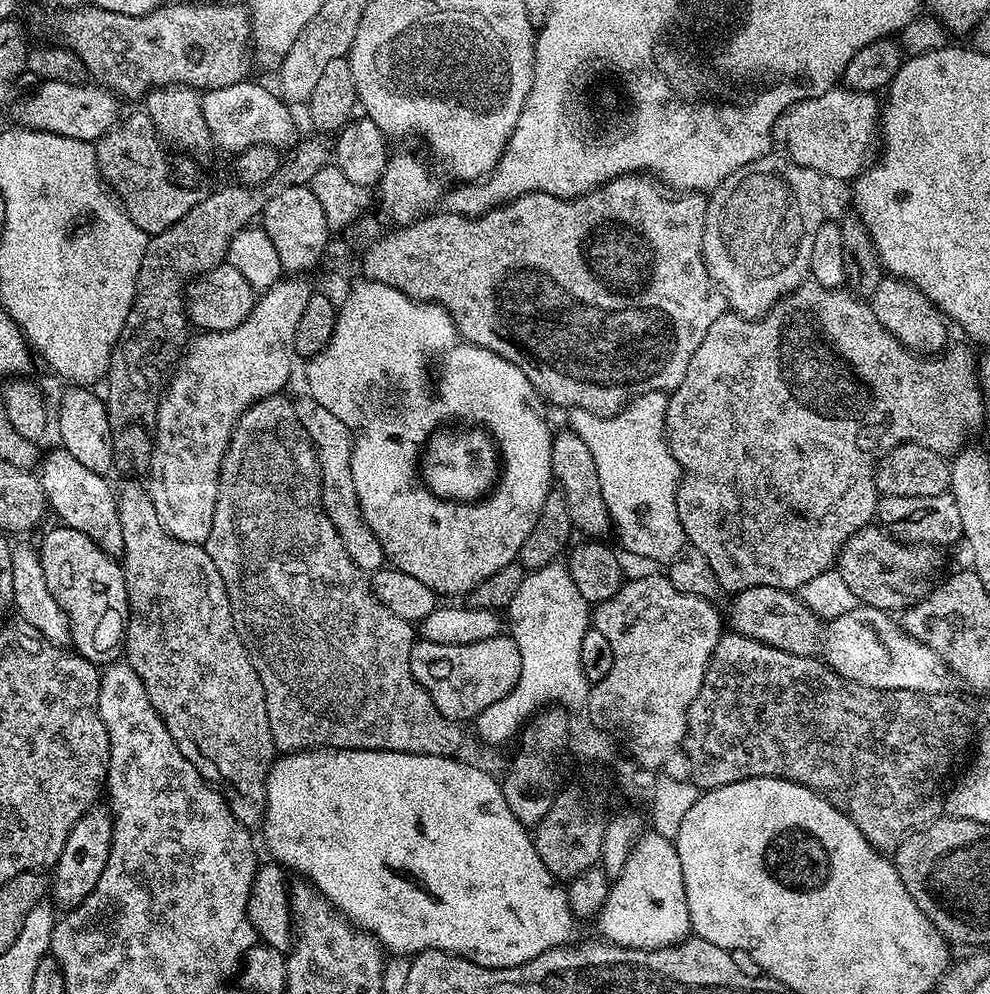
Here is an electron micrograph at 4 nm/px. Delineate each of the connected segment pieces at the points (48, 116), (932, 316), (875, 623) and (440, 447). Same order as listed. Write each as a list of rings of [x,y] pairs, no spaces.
[[[44,80],[40,85],[41,88],[22,97],[17,104],[15,101],[15,123],[21,128],[33,128],[36,132],[53,132],[66,138],[95,142],[117,123],[117,97],[95,82],[70,85],[58,80]]]
[[[885,275],[880,281],[878,290],[874,290],[874,294],[870,297],[870,303],[878,322],[882,322],[888,333],[910,351],[930,356],[943,353],[949,347],[949,321],[944,313],[934,306],[934,302],[930,302],[930,298],[926,298],[926,294],[922,294],[922,290],[918,290],[910,282]]]
[[[857,603],[854,610],[827,621],[822,632],[822,659],[842,678],[878,690],[948,692],[954,677],[942,658],[918,638],[906,634],[887,611]]]
[[[456,426],[453,432],[437,430],[422,449],[420,474],[435,496],[444,500],[471,502],[488,495],[502,471],[495,440],[479,426]]]

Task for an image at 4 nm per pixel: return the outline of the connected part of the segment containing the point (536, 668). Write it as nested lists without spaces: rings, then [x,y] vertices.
[[[557,562],[529,571],[522,586],[518,586],[518,594],[514,594],[514,602],[510,602],[506,609],[506,620],[507,616],[512,623],[511,638],[518,646],[518,654],[522,654],[522,674],[514,690],[510,690],[506,698],[498,698],[494,706],[486,706],[486,710],[482,710],[482,714],[476,716],[476,732],[488,744],[515,741],[525,721],[545,706],[563,706],[565,709],[573,710],[572,708],[583,709],[588,703],[590,681],[586,674],[582,674],[582,657],[578,655],[578,650],[582,650],[582,634],[586,634],[590,626],[590,605],[584,601],[582,594],[578,594],[578,590],[572,587],[567,567]]]

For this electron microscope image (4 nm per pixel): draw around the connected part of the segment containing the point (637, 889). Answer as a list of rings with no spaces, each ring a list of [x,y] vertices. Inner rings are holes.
[[[656,846],[650,852],[648,876],[636,876],[636,880],[624,880],[624,892],[609,887],[604,908],[599,912],[599,935],[610,944],[623,948],[670,948],[689,939],[692,932],[690,914],[684,907],[684,883],[682,862],[676,852],[664,852],[664,846]]]

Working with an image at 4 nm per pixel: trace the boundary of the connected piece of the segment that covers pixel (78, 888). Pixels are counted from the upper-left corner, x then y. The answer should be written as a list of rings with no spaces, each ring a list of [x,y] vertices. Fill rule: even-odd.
[[[93,806],[89,812],[82,814],[82,818],[78,818],[74,830],[70,830],[70,838],[66,838],[66,846],[62,846],[62,854],[50,869],[50,900],[57,909],[76,908],[92,893],[94,886],[98,886],[98,878],[106,868],[111,845],[111,811],[104,806]]]

